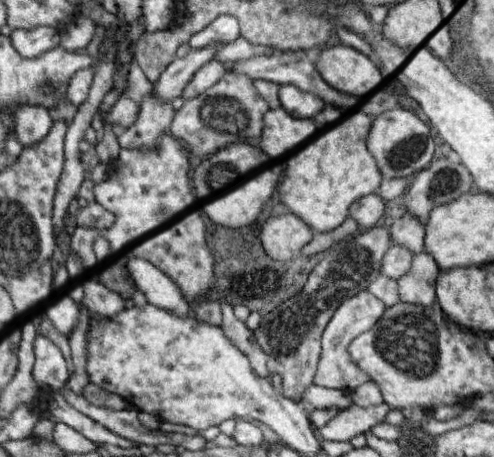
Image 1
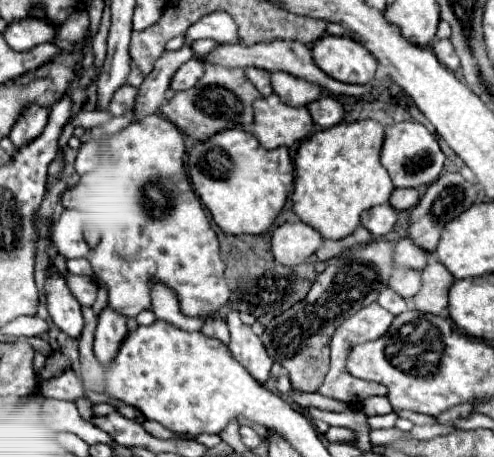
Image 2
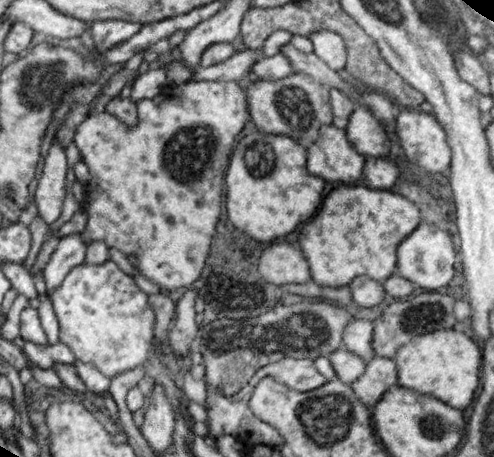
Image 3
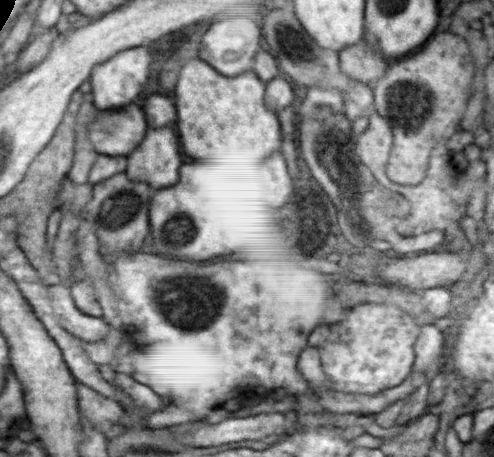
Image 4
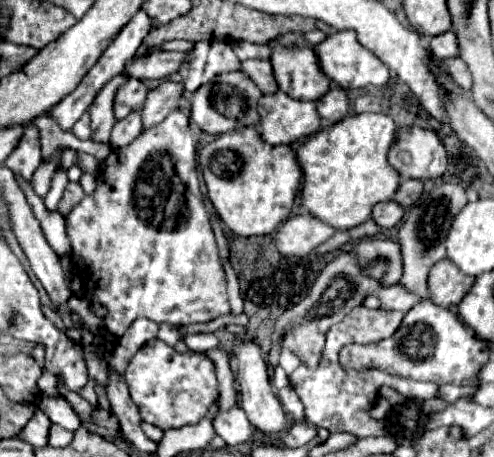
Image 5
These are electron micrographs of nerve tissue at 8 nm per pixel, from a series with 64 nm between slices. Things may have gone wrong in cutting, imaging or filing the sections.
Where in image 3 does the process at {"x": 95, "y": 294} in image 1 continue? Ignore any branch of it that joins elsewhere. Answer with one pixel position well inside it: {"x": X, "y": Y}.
{"x": 72, "y": 252}

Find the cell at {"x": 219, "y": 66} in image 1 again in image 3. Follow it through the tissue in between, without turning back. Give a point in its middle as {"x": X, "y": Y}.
{"x": 269, "y": 69}

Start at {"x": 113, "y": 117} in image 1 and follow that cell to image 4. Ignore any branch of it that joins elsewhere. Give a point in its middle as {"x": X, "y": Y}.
{"x": 84, "y": 295}

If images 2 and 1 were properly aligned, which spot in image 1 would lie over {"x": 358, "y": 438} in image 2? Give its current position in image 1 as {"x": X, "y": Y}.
{"x": 353, "y": 431}

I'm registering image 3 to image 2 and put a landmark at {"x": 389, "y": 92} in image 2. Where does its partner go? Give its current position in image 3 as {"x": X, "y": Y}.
{"x": 440, "y": 191}

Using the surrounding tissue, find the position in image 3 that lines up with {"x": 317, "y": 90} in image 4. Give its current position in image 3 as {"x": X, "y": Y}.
{"x": 364, "y": 331}

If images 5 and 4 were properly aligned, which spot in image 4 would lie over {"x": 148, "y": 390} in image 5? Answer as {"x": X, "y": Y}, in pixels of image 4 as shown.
{"x": 369, "y": 374}

